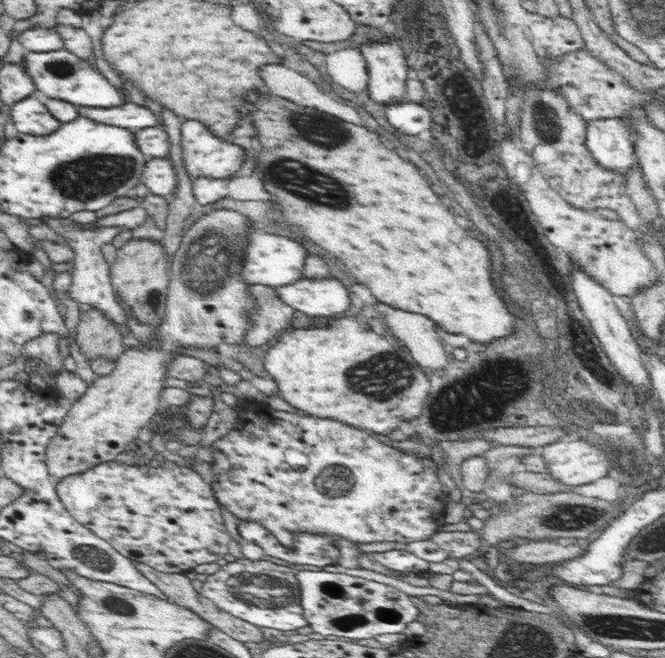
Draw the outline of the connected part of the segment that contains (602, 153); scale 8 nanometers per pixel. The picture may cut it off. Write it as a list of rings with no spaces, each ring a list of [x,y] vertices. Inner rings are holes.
[[[620,117],[587,121],[584,143],[602,168],[624,175],[636,166],[633,140]]]

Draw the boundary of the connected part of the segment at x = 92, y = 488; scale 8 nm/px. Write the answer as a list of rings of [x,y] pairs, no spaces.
[[[103,462],[83,473],[61,478],[55,491],[76,522],[88,526],[88,530],[106,540],[133,563],[150,566],[162,573],[177,574],[216,563],[228,553],[231,537],[226,531],[218,502],[208,483],[194,469],[171,462],[158,467]]]

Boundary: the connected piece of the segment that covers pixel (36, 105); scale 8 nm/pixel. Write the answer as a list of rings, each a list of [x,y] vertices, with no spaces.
[[[36,96],[15,102],[10,106],[9,113],[16,130],[22,134],[52,134],[63,124],[50,114],[48,108]]]

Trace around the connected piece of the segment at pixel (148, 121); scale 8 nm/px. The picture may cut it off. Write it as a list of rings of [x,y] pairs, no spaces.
[[[126,102],[116,108],[92,108],[82,106],[78,108],[79,116],[88,117],[96,122],[103,122],[110,126],[136,131],[138,129],[156,127],[158,118],[146,106]]]

